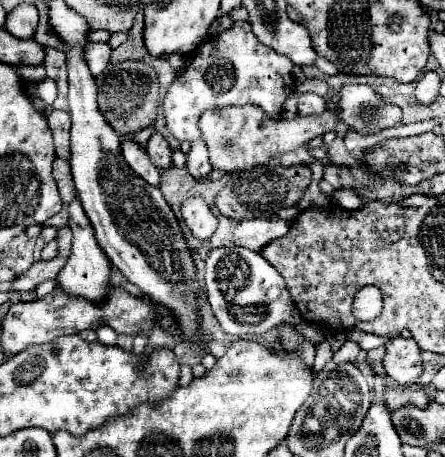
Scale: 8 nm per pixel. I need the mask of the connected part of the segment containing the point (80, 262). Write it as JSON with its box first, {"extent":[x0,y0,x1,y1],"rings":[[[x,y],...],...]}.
{"extent":[57,198,109,302],"rings":[[[77,198],[69,204],[69,228],[73,232],[73,246],[63,270],[57,276],[57,282],[65,292],[71,292],[75,296],[85,296],[87,300],[93,302],[101,302],[109,292],[109,260],[101,252],[93,234],[93,226],[89,224],[89,218],[85,216],[85,210],[81,208],[81,202]]]}

